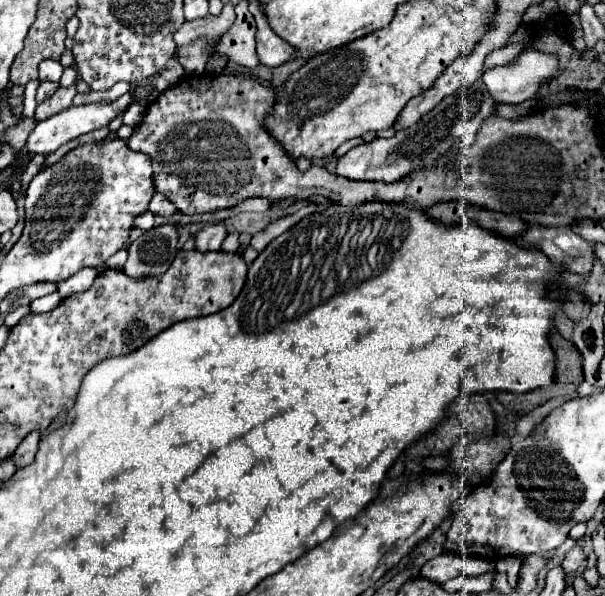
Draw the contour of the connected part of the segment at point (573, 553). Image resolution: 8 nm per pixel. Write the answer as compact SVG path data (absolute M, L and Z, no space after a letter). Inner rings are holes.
M574 546L574 548L570 548L570 550L566 552L564 560L562 560L562 566L564 566L566 576L574 574L574 572L580 568L580 564L582 564L584 560L586 560L586 552L582 550L582 546Z

